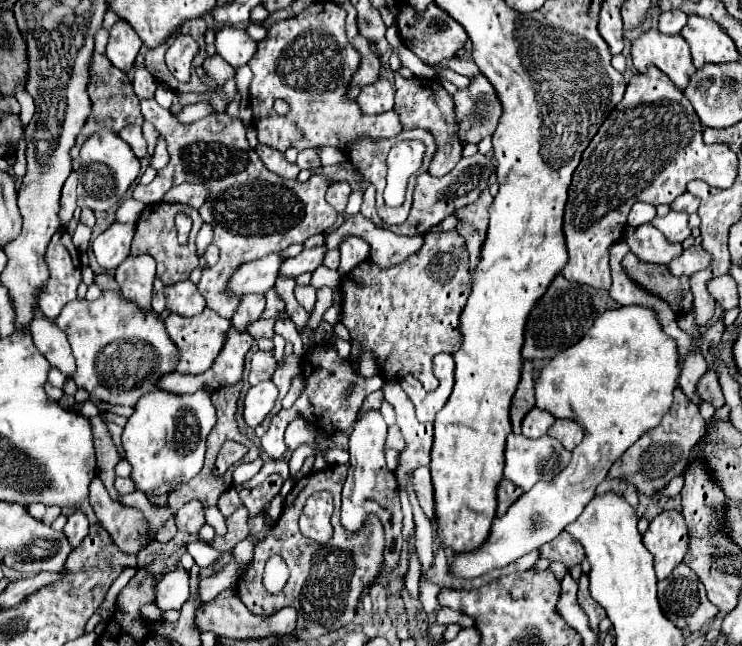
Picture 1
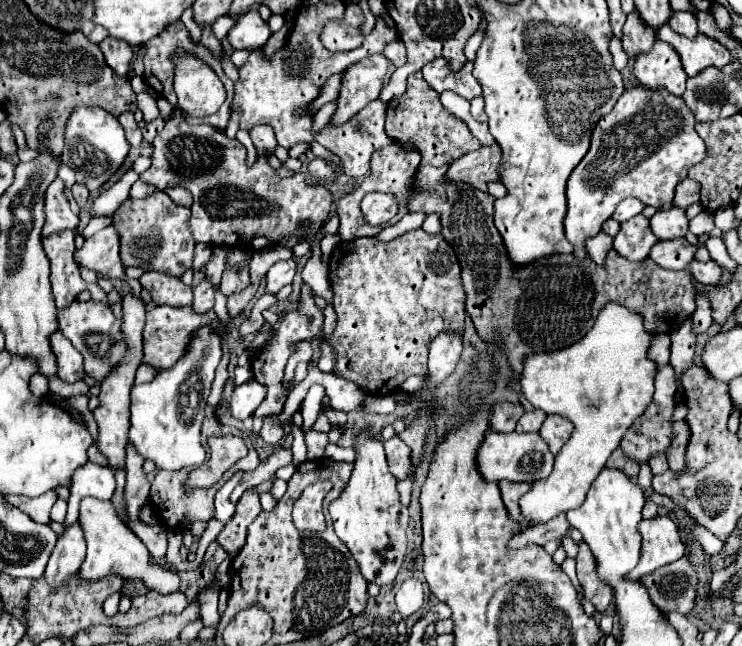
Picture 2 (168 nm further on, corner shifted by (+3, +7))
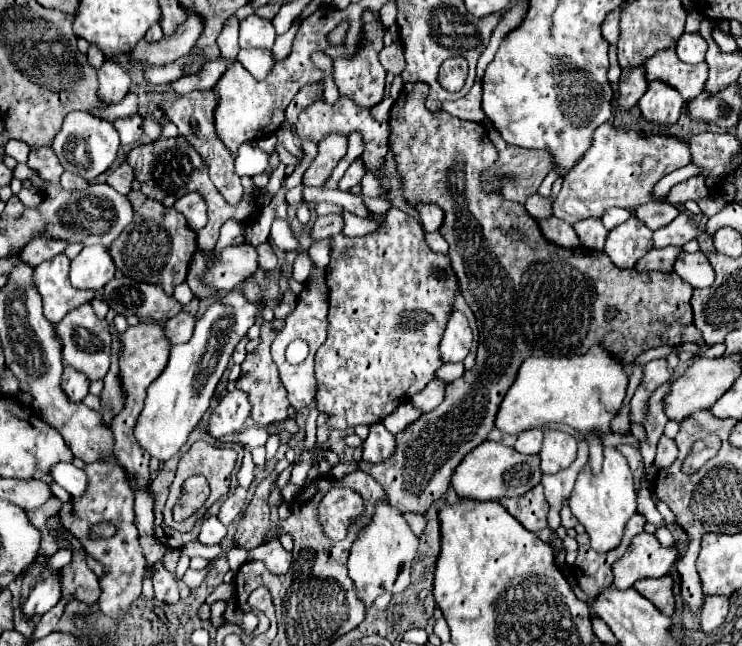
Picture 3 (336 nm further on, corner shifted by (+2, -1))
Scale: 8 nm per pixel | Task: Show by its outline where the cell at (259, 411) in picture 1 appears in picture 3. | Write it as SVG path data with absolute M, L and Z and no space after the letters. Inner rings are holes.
M241 390L225 394L209 418L209 434L217 440L227 434L239 432L249 418L249 400Z

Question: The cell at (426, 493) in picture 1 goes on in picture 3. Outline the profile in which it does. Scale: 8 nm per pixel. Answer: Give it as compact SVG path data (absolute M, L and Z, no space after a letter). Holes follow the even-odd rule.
M377 422L377 426L369 426L369 436L363 446L363 460L371 464L379 464L387 460L395 450L395 436Z

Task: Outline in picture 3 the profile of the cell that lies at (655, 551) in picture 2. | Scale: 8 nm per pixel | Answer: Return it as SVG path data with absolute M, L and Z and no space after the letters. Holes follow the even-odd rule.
M637 534L627 552L613 564L613 584L619 590L631 588L641 578L661 578L679 558L677 548L665 548L653 534Z

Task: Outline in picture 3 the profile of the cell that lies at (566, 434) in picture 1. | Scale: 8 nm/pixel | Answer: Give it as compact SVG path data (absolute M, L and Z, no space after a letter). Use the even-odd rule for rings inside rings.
M545 430L543 450L539 454L543 474L555 474L569 468L577 458L577 440L559 430Z

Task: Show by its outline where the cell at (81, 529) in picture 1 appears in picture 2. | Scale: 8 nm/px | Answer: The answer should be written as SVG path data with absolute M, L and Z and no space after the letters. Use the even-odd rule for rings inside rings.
M80 524L66 526L64 532L58 536L58 544L52 550L52 556L46 566L46 580L50 586L58 586L68 580L76 570L82 566L86 556L86 542Z

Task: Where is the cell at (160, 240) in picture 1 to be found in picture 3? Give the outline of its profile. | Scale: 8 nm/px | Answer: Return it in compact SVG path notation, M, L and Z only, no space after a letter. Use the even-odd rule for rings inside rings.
M139 190L129 192L129 200L135 210L133 224L129 224L127 230L123 230L121 236L111 244L109 254L117 270L121 270L125 276L149 284L161 282L163 290L173 294L173 288L187 278L189 262L197 252L197 234L189 230L189 224L175 208L165 208L161 202L147 198Z

